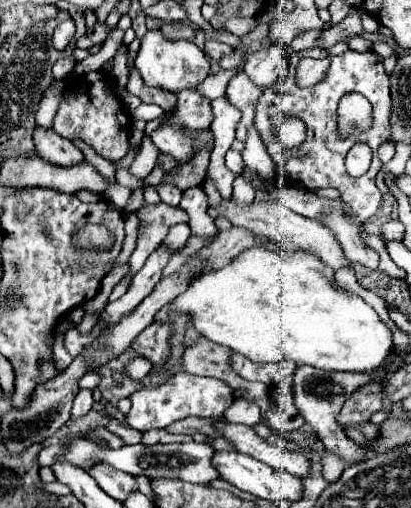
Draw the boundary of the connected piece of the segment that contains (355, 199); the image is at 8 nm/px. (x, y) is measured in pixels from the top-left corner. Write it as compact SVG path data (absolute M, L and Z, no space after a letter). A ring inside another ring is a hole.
M305 49L305 51L293 53L293 55L289 57L289 71L287 71L287 75L281 77L281 79L275 83L275 87L263 91L263 95L259 97L259 103L257 103L257 107L255 107L255 129L259 131L259 137L263 139L263 143L265 143L267 151L269 151L269 155L273 157L273 161L275 161L277 167L283 171L283 173L279 173L279 175L283 175L283 177L287 179L287 183L293 183L293 185L305 187L305 189L321 189L321 187L335 187L335 189L339 189L339 191L341 191L341 199L343 199L351 209L355 209L355 217L357 217L361 223L365 223L369 217L373 217L373 215L377 213L379 203L381 203L381 191L379 191L377 185L375 185L375 177L377 177L377 173L379 173L379 169L381 169L381 161L377 157L377 147L389 139L391 95L389 95L389 75L385 73L383 57L377 55L375 51L359 53L359 51L351 51L351 49L345 51L343 55L333 55L333 57L329 57L329 59L331 59L331 67L329 67L329 71L327 71L327 77L325 77L321 83L317 83L315 87L311 87L311 89L299 89L299 87L295 85L295 67L297 67L297 63L299 63L303 57L325 59L325 57L329 57L329 55L327 55L325 49ZM353 91L365 95L365 97L371 101L375 125L373 125L367 133L361 133L359 137L353 137L353 139L339 139L339 137L337 137L337 113L335 113L335 111L337 111L337 103L339 103L339 99L341 99L345 93L353 93ZM277 107L289 107L289 113L299 115L299 117L307 123L307 139L305 139L305 143L303 143L301 147L297 147L297 149L283 149L281 143L275 143L277 139L275 139L275 131L273 131L273 129L275 129L275 125L277 125ZM357 142L366 143L372 149L373 163L371 163L365 175L361 175L361 177L351 177L351 175L347 175L343 163L345 163L347 151Z

